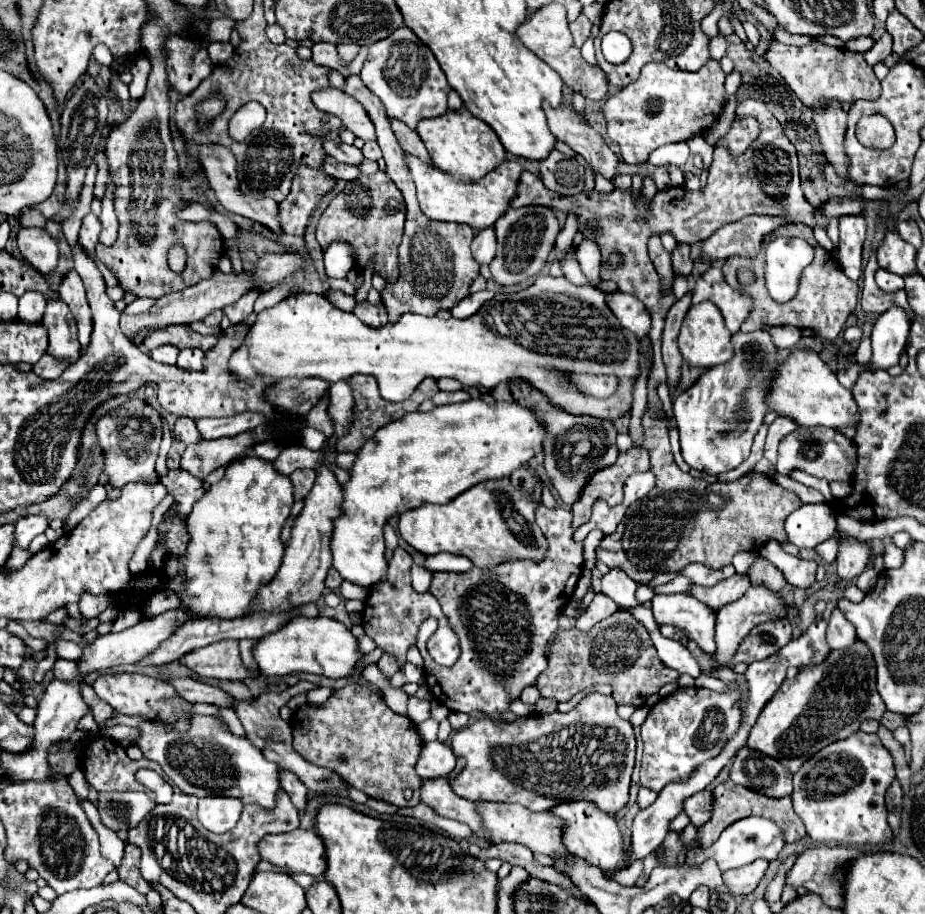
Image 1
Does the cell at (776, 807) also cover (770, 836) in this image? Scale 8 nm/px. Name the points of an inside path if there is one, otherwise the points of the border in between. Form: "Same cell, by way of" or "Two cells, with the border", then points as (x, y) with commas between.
Two cells, with the border (700, 847), (710, 848), (727, 826), (749, 816), (760, 816), (775, 822), (778, 829), (782, 830), (782, 837), (784, 837), (786, 843)

